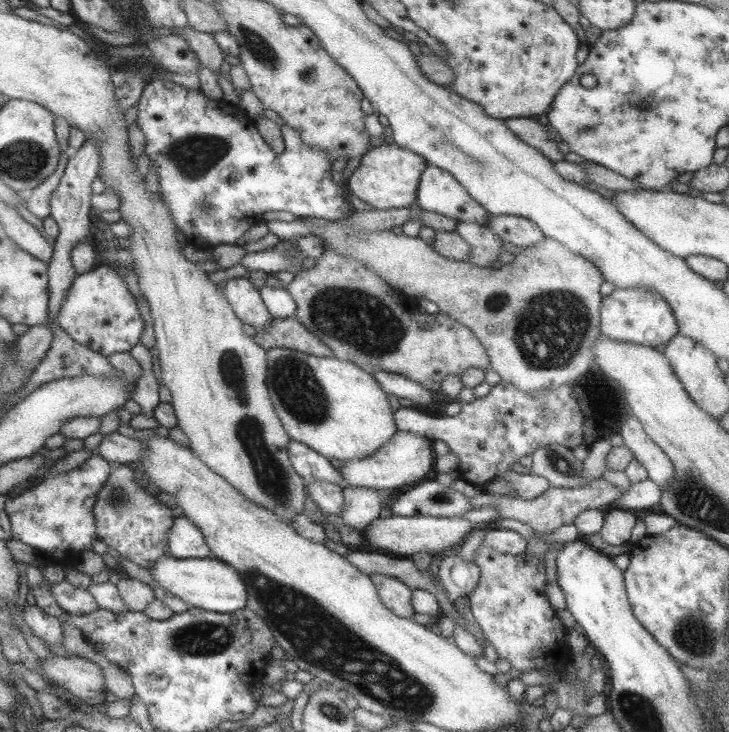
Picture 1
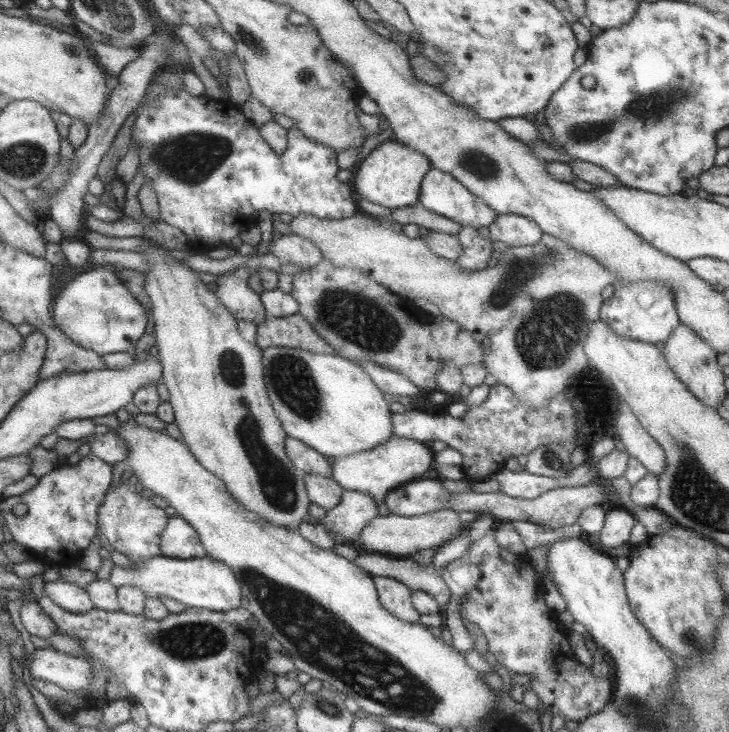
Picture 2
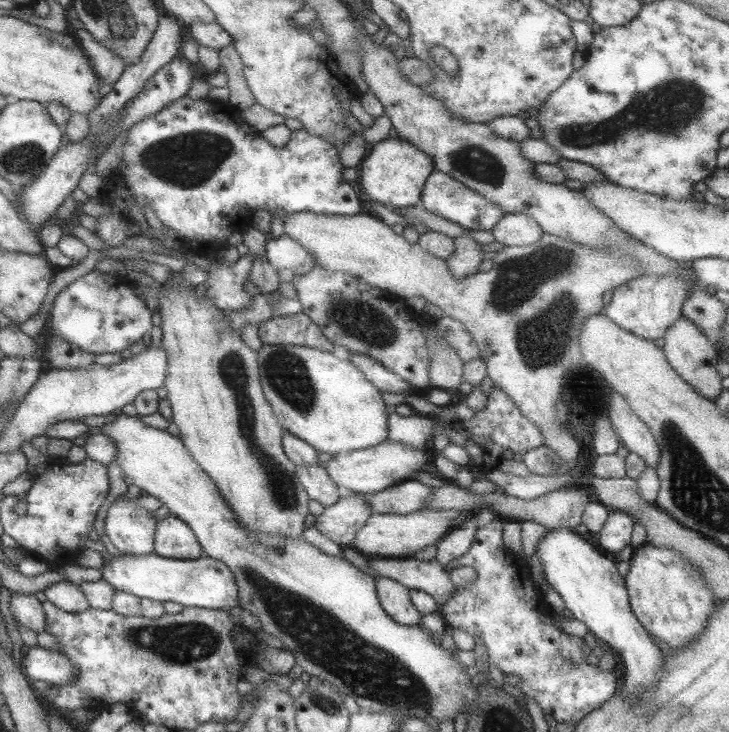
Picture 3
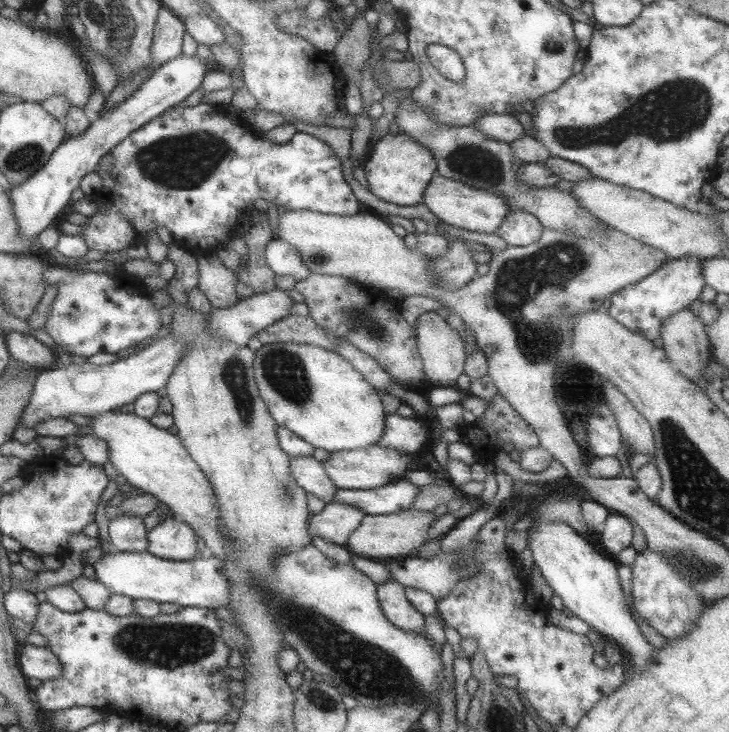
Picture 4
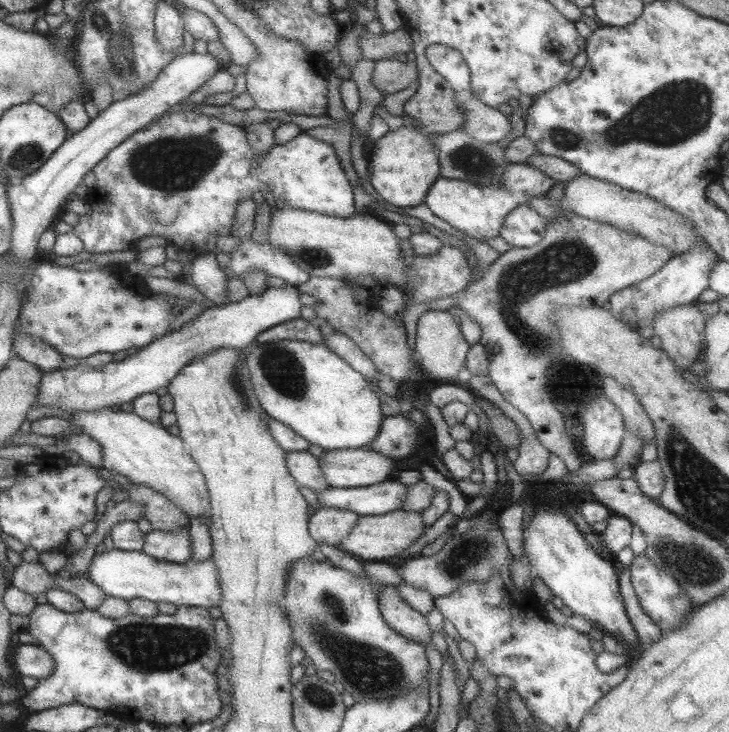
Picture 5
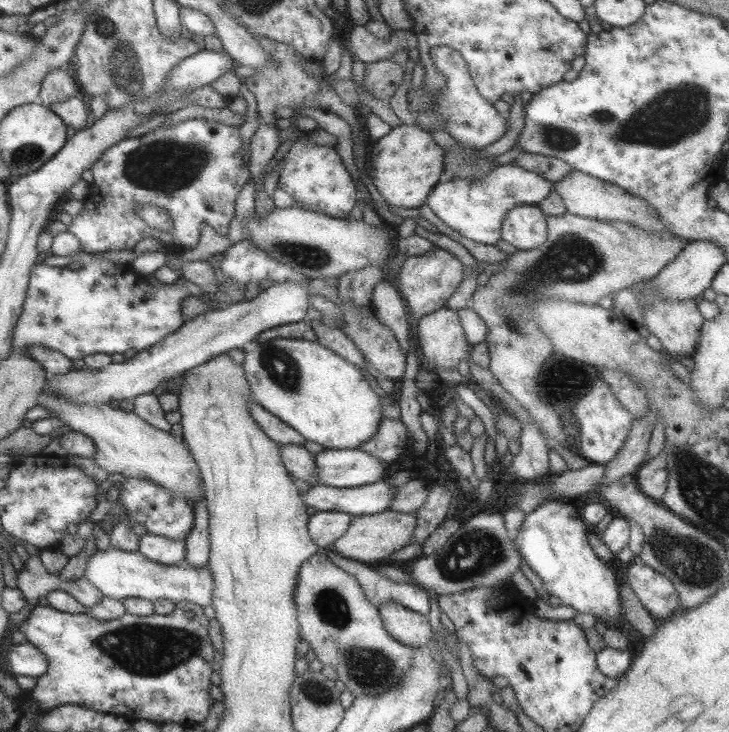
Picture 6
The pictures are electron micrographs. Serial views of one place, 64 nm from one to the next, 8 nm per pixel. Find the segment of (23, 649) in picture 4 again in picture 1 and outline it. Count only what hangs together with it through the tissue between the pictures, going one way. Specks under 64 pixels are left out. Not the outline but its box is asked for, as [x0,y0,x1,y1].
[41,654,108,706]

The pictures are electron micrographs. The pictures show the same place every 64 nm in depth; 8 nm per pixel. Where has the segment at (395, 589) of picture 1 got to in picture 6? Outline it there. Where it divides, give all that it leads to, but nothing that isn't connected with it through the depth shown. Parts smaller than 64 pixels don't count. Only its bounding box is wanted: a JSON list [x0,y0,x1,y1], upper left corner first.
[378,602,432,647]

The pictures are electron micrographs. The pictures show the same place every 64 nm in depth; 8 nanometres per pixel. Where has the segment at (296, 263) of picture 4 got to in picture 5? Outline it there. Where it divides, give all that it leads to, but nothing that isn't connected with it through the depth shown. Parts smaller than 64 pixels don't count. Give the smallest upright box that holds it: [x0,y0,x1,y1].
[229,239,309,286]

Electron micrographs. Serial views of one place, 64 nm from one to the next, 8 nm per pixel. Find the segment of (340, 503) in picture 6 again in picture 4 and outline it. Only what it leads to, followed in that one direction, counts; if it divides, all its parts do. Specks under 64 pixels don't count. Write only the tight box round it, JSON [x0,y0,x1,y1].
[334,479,419,515]

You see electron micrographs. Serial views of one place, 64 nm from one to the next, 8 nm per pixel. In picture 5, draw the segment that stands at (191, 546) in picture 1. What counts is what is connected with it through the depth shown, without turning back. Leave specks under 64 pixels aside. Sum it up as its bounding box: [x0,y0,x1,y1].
[141,525,191,564]

